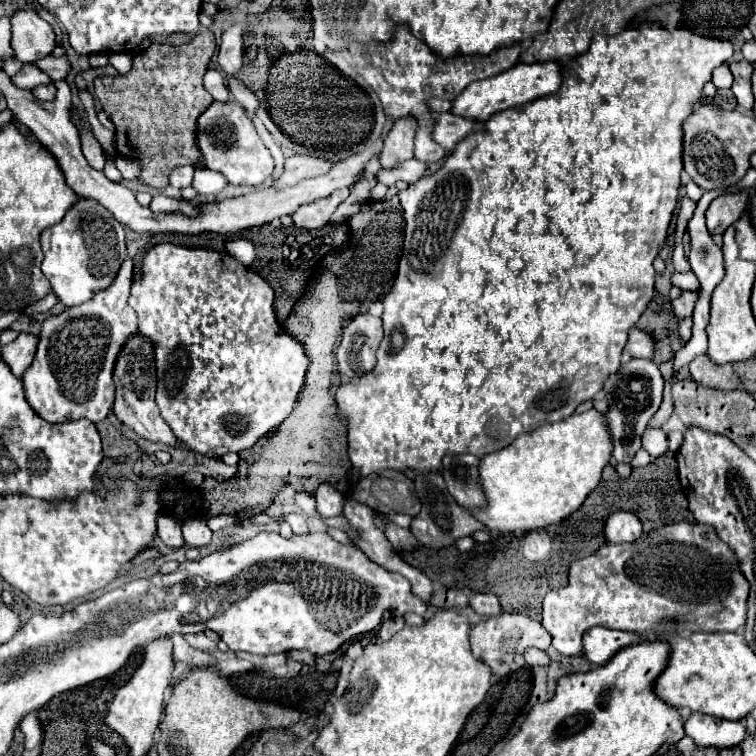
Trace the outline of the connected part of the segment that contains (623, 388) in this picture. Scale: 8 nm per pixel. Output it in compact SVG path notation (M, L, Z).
M635 360L631 366L623 366L619 372L609 376L605 388L609 398L609 426L613 432L613 458L617 462L631 462L633 454L641 448L641 436L647 422L657 412L663 398L663 376L651 360Z

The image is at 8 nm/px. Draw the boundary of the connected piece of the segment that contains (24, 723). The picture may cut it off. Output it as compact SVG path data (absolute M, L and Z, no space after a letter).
M33 712L27 714L27 718L21 720L19 728L21 728L21 732L25 734L25 748L27 748L27 750L31 750L31 748L35 748L35 746L41 744L41 740L43 740L43 732L41 732L37 714L33 714Z

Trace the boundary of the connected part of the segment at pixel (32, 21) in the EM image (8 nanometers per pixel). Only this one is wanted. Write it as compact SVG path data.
M35 10L15 12L11 16L11 24L11 46L15 50L15 58L21 62L37 62L43 56L49 56L57 46L53 26L45 22Z

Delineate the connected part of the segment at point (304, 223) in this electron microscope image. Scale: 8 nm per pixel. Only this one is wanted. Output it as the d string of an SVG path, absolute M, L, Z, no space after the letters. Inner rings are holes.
M349 188L343 190L335 190L331 196L303 204L295 214L293 214L293 222L301 228L321 228L323 224L329 222L331 214L335 212L335 208L349 196Z

